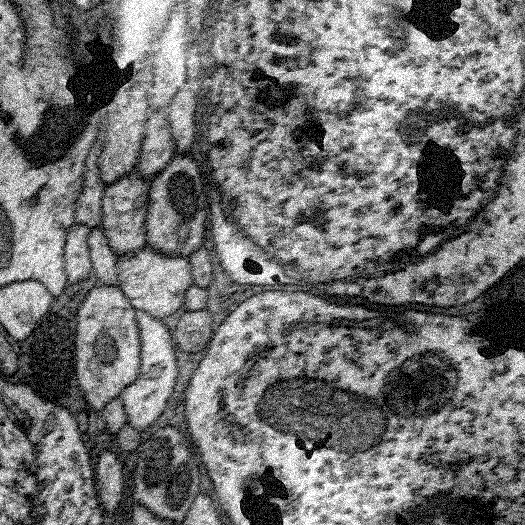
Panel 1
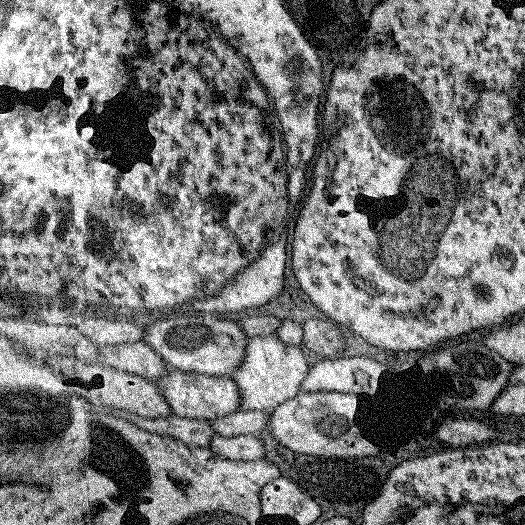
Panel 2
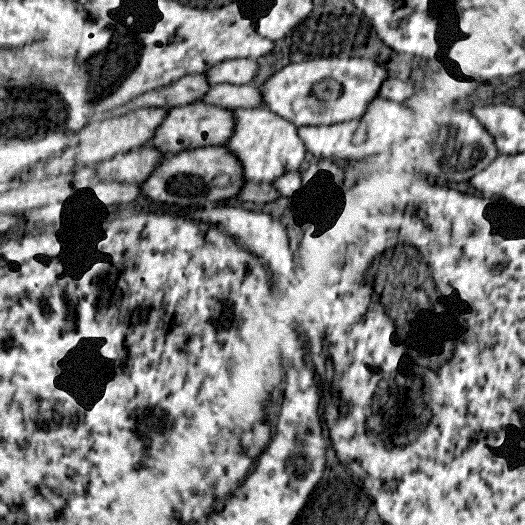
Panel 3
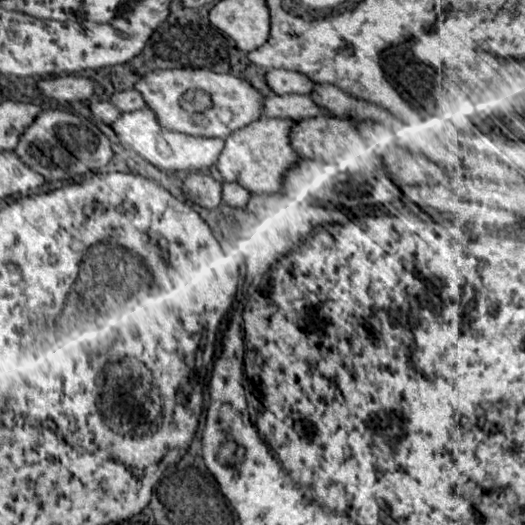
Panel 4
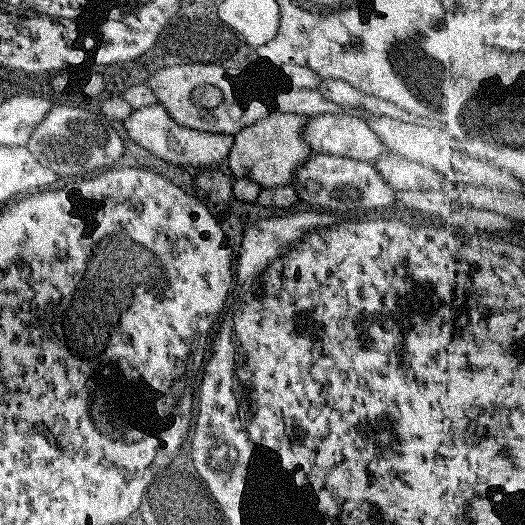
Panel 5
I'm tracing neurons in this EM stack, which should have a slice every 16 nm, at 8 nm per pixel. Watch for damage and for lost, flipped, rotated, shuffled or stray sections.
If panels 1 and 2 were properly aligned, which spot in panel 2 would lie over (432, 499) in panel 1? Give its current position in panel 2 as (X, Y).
(512, 112)

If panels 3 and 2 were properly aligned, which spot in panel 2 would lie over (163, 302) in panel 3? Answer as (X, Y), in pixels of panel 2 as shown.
(157, 221)

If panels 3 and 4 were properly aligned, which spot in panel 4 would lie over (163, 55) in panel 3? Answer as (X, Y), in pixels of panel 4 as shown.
(357, 66)

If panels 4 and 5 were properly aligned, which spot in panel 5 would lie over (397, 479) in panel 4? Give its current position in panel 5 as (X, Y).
(388, 483)

